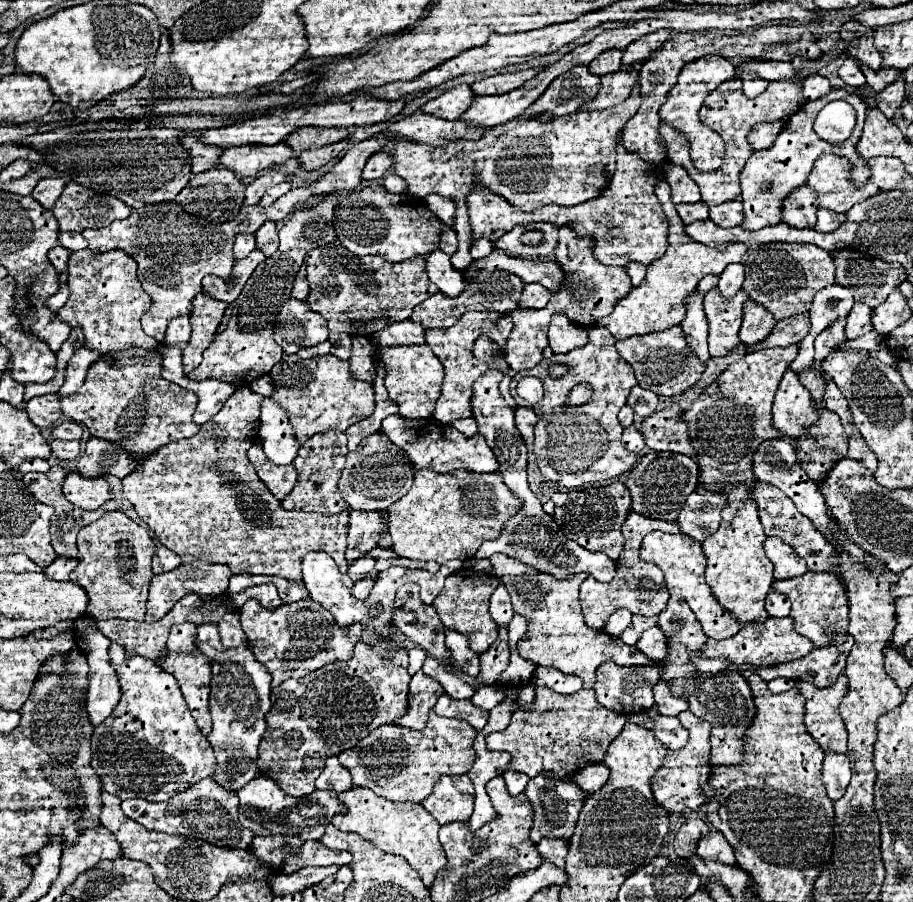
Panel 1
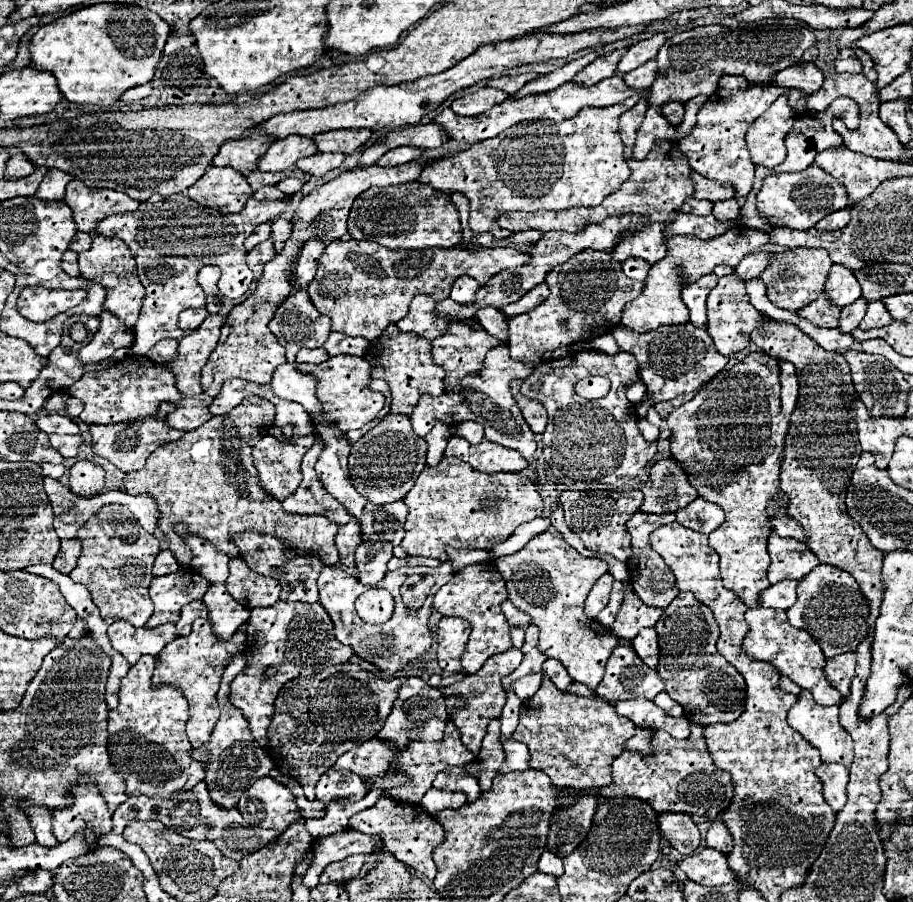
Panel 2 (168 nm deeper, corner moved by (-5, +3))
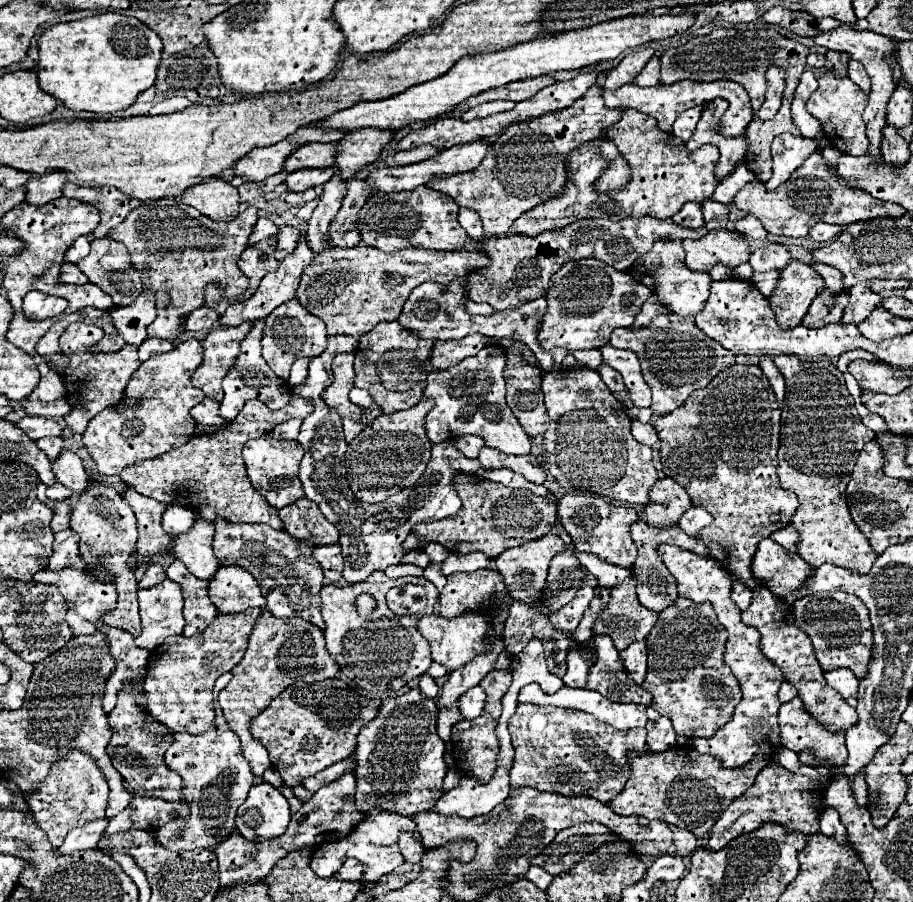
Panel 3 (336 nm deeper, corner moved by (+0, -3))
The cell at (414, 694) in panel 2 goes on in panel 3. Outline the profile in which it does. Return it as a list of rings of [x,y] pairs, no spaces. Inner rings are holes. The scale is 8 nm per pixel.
[[[412,689],[400,697],[382,699],[376,719],[360,729],[358,745],[352,757],[356,759],[354,803],[360,813],[368,813],[374,807],[406,817],[414,817],[420,811],[430,811],[436,805],[436,799],[444,795],[442,781],[448,771],[444,763],[444,741],[436,735],[436,703],[420,695],[418,689]]]

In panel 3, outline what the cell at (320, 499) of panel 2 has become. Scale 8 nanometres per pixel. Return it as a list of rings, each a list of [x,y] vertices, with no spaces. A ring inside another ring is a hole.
[[[306,497],[280,509],[280,519],[284,521],[284,531],[296,541],[308,541],[314,545],[338,543],[340,533],[336,527],[328,523],[316,503]]]

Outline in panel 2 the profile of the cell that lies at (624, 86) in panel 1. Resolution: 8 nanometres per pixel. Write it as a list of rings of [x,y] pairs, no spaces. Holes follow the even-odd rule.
[[[647,61],[643,63],[641,67],[629,71],[623,75],[623,81],[631,87],[631,89],[649,89],[649,85],[655,81],[655,75],[657,75],[657,65],[655,61]]]

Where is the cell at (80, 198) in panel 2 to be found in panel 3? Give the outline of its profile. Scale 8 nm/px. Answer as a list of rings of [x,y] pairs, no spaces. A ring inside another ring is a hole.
[[[76,183],[64,185],[64,197],[68,199],[86,199],[88,203],[96,203],[102,213],[100,227],[90,235],[92,239],[106,237],[106,233],[116,227],[128,213],[130,213],[130,199],[116,187],[102,185],[102,187],[82,187]]]

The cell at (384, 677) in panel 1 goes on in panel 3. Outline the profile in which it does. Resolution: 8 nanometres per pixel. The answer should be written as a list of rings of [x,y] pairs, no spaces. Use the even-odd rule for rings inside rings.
[[[328,679],[324,683],[288,687],[288,691],[276,697],[268,705],[268,709],[264,709],[260,715],[256,715],[256,719],[252,719],[250,723],[252,737],[266,747],[272,767],[280,771],[286,785],[290,787],[300,785],[300,779],[304,775],[316,775],[316,771],[322,771],[336,761],[348,759],[356,749],[356,735],[360,727],[364,727],[364,723],[370,723],[376,717],[380,699],[366,699],[348,687],[340,687],[340,683],[342,683],[340,679]]]

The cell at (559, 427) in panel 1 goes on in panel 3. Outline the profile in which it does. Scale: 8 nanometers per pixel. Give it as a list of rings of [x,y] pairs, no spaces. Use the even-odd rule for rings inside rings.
[[[560,369],[544,373],[542,379],[544,403],[550,415],[550,427],[544,433],[544,467],[546,471],[572,493],[598,493],[610,501],[620,501],[628,505],[648,505],[648,491],[658,479],[652,463],[652,449],[640,445],[630,435],[630,417],[626,407],[610,393],[602,377],[594,369]]]

